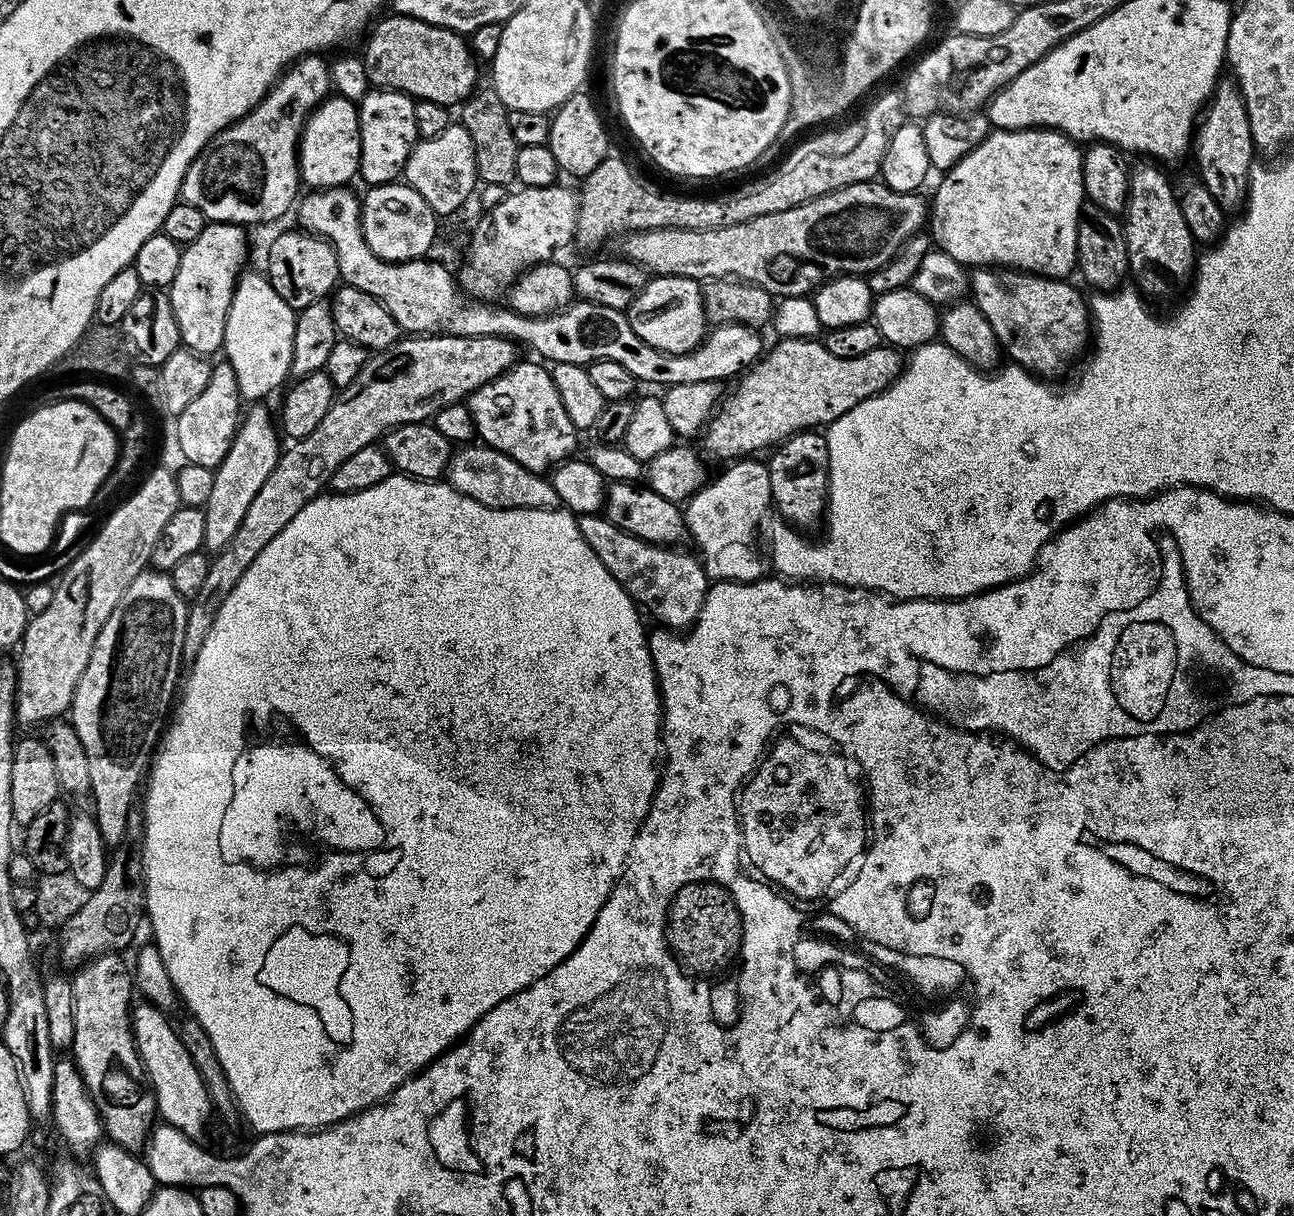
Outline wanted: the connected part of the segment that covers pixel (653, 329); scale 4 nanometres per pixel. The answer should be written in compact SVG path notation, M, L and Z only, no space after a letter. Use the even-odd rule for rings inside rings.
M653 275L644 289L632 299L626 315L634 334L642 342L650 342L654 350L670 354L692 352L704 341L710 328L708 315L704 313L704 293L701 281L681 276Z

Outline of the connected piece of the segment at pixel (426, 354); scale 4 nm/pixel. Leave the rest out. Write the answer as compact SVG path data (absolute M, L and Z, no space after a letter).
M412 334L385 352L371 353L362 370L358 370L358 378L354 378L350 386L339 389L318 427L306 434L306 438L291 441L281 451L280 460L274 470L270 470L270 478L263 482L257 497L250 502L234 538L211 559L205 584L189 603L182 662L191 664L196 660L218 609L250 563L265 549L266 543L286 530L290 518L294 518L302 506L329 487L334 470L338 470L350 454L362 450L362 446L377 443L391 428L423 424L431 421L438 410L467 401L474 390L517 363L516 351L516 341L501 336Z

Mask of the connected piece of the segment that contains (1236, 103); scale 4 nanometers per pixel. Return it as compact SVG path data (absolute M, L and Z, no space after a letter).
M1235 79L1217 80L1212 98L1205 104L1196 126L1194 156L1195 152L1198 178L1214 194L1214 202L1225 213L1239 213L1248 203L1248 183L1252 181L1252 165L1258 153L1250 134L1250 118L1246 118L1246 102Z

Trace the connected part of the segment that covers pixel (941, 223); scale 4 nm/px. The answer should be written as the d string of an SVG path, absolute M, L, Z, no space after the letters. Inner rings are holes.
M1001 128L988 133L988 136L970 154L966 154L957 164L943 173L940 185L936 188L936 197L931 197L930 204L930 236L933 241L940 240L939 247L950 258L965 266L1003 266L1015 268L1022 272L1034 272L1037 276L1050 276L1053 278L1068 278L1077 267L1076 243L1080 213L1086 204L1084 194L1084 179L1082 178L1082 152L1077 141L1062 132L1054 132L1051 128L1023 128L1022 130L1006 130Z

